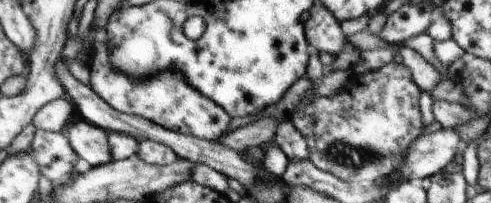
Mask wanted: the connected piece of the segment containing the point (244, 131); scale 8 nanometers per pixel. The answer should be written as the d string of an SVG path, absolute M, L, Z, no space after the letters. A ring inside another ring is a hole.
M260 114L260 119L234 130L231 134L227 133L220 137L217 144L229 147L236 153L242 154L251 147L272 142L280 123L269 117L262 118Z

